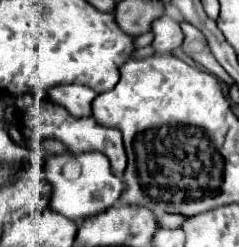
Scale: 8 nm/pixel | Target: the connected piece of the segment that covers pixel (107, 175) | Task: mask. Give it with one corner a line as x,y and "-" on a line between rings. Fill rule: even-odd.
103,153
51,155
51,157
47,157
45,173
47,173
47,181
53,187
51,209
57,213
63,213
65,217
71,217
75,221
77,219
81,221
81,219
107,211
109,207
113,207
119,201
119,197
125,191
123,177
115,177
115,173
111,173
111,163
107,161
107,157

